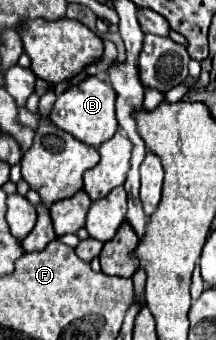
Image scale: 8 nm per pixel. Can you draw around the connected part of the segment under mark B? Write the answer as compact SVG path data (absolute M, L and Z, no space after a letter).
M88 76L86 80L70 86L56 98L56 104L50 112L50 120L58 128L70 132L80 142L98 148L102 142L110 140L118 130L118 122L114 116L114 102L116 102L114 88L96 76Z

